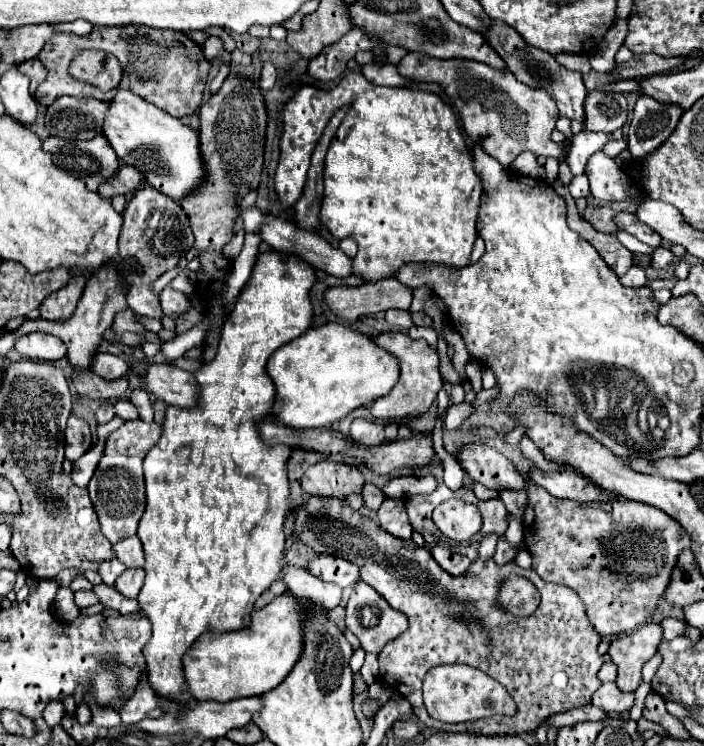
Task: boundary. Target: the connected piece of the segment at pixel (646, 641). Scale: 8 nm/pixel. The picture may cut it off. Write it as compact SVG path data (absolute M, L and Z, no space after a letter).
M643 624L633 634L615 638L609 646L609 656L619 668L617 686L623 692L635 692L641 684L643 664L657 652L663 640L663 628L659 624Z

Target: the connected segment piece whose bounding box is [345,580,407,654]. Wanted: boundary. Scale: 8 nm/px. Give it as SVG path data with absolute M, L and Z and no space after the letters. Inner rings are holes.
M363 580L357 582L349 602L347 602L347 628L359 638L361 648L369 654L379 654L383 650L383 646L391 640L395 640L399 634L403 634L407 630L407 618L403 614L399 614L397 610L393 610L387 600L375 592L371 586L367 586Z

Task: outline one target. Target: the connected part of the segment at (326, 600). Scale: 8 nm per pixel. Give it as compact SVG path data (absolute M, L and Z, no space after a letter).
M289 566L283 580L285 580L287 588L291 590L291 594L319 602L327 610L337 608L339 602L341 602L341 588L337 584L323 582L323 580L311 576L305 568Z

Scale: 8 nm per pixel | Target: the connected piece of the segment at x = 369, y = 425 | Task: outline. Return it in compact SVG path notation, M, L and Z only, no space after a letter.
M355 418L349 430L349 438L353 444L361 444L365 448L377 448L383 442L383 424Z

